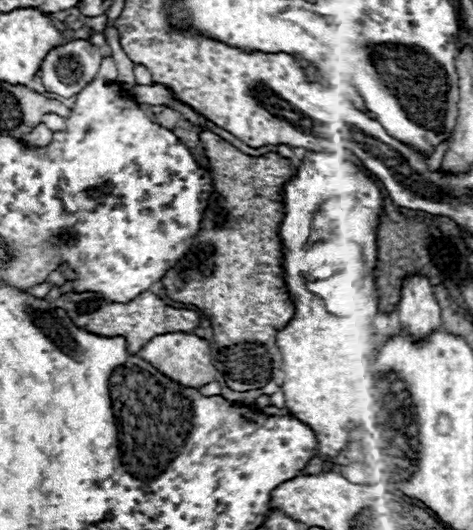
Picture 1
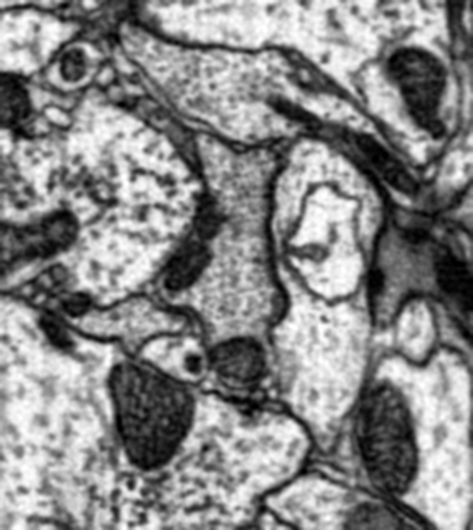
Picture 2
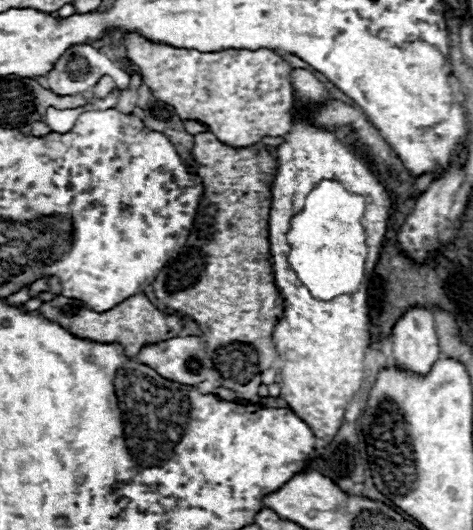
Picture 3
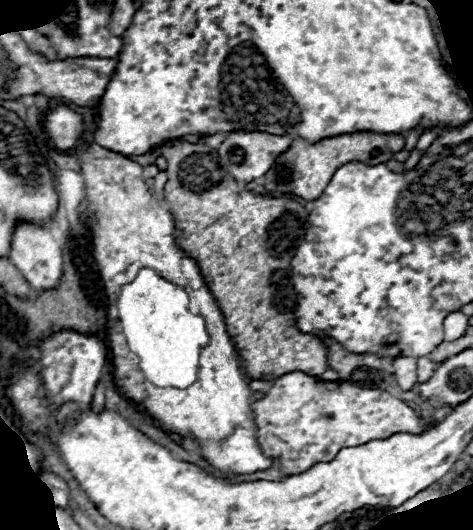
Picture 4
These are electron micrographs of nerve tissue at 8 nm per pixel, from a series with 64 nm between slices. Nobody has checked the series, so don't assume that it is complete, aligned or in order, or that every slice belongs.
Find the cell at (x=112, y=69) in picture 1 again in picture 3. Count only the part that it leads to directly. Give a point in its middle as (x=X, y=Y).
(x=106, y=85)

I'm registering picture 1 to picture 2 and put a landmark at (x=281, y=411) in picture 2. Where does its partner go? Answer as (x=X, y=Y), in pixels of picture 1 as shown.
(x=288, y=412)

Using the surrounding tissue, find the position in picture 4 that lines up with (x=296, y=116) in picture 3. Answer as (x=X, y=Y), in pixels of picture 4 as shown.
(x=242, y=425)

